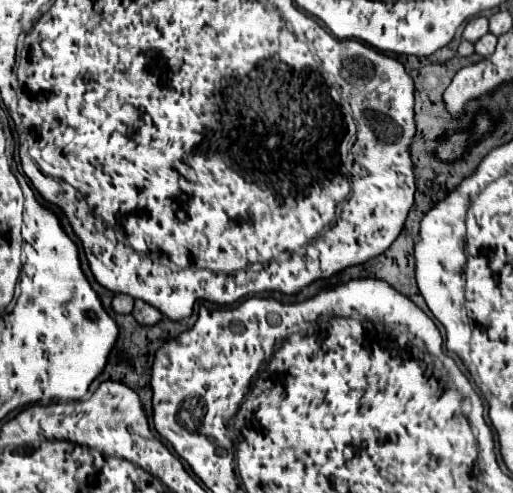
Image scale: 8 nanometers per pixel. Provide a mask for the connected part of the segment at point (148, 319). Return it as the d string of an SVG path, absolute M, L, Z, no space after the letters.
M135 300L135 308L133 308L133 318L143 324L143 326L153 326L157 324L163 316L149 304L145 304L143 300Z

